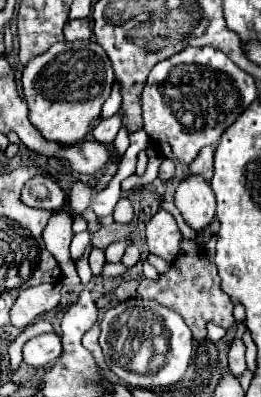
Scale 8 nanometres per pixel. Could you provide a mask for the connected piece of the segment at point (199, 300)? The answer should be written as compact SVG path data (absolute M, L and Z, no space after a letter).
M163 200L161 208L171 212L181 228L183 234L183 242L181 242L181 254L177 256L177 260L173 262L173 266L169 268L169 272L159 274L157 280L151 278L143 278L139 282L137 294L141 298L151 298L157 300L169 308L173 308L175 312L179 312L185 320L185 324L191 328L193 332L193 340L205 340L207 338L207 322L213 324L233 324L233 302L231 298L221 290L221 280L217 274L217 266L213 262L213 254L215 254L215 242L217 242L217 220L213 220L205 230L193 230L181 216L181 212L177 210L177 206L173 202Z

